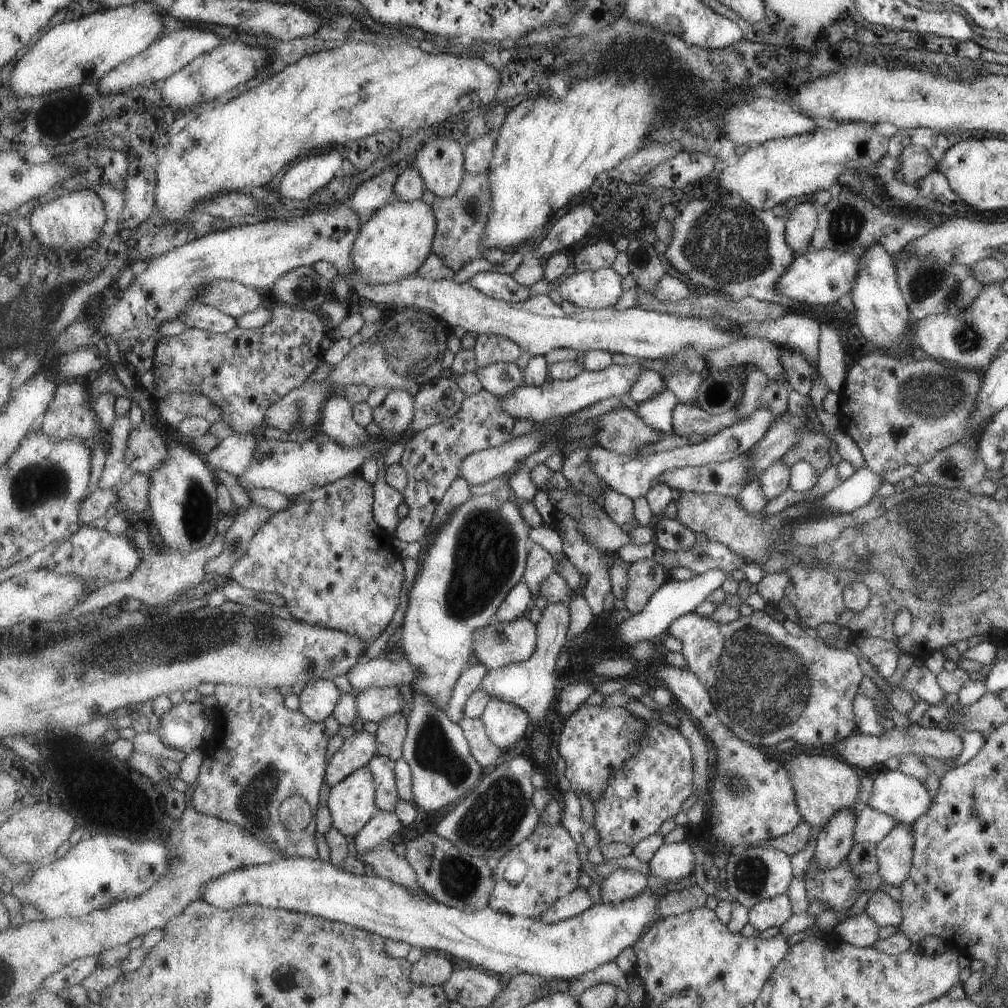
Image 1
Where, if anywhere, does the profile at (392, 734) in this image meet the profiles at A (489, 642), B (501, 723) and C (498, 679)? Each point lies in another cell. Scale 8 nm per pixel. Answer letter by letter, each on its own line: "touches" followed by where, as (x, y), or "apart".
A: apart
B: apart
C: apart

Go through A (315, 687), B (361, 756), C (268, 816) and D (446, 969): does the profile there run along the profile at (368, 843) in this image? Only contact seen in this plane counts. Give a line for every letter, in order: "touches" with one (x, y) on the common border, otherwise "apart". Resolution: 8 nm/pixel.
A: apart
B: apart
C: apart
D: apart

